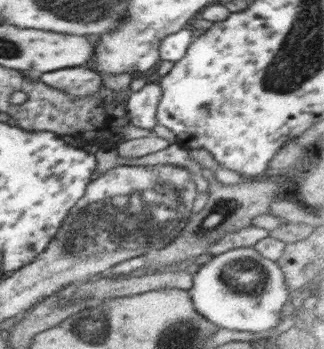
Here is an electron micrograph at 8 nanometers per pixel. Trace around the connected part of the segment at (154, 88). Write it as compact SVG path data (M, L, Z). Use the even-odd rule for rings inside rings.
M146 83L140 90L129 95L126 101L127 113L132 125L152 130L157 122L157 108L162 98L159 84Z

